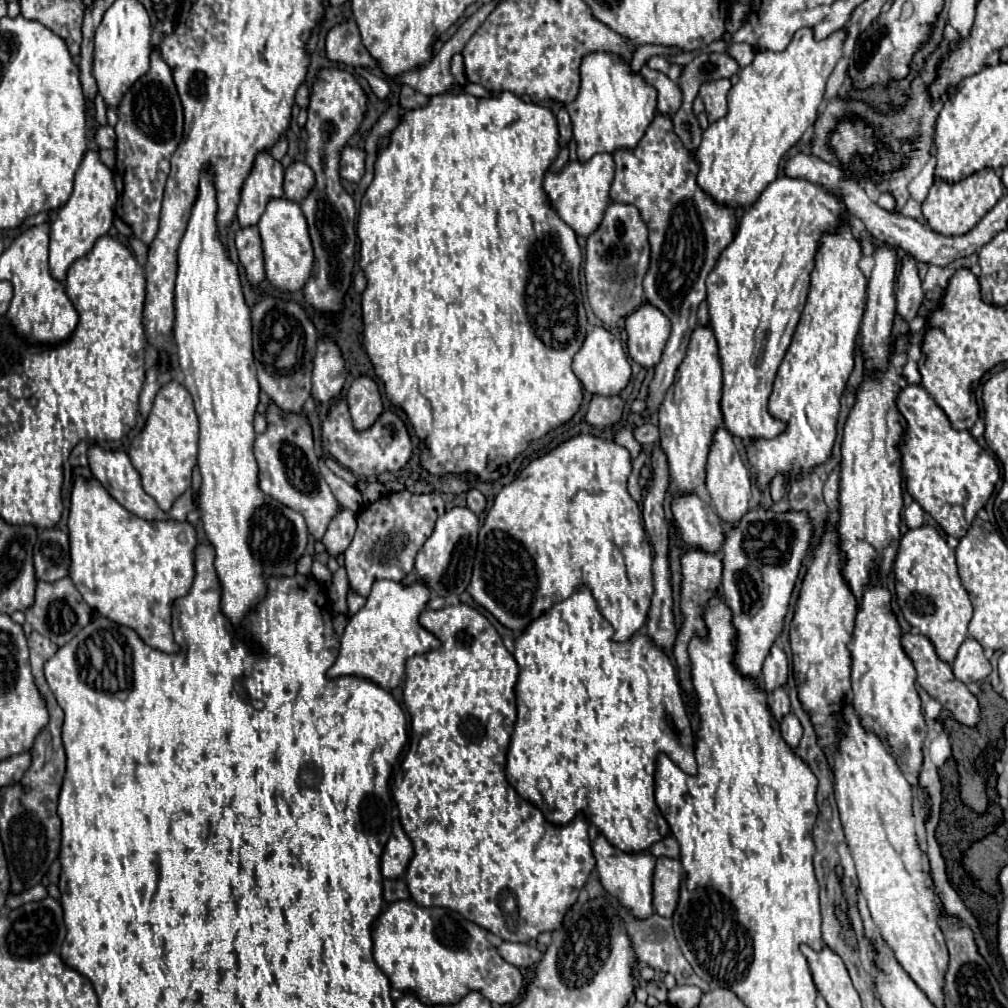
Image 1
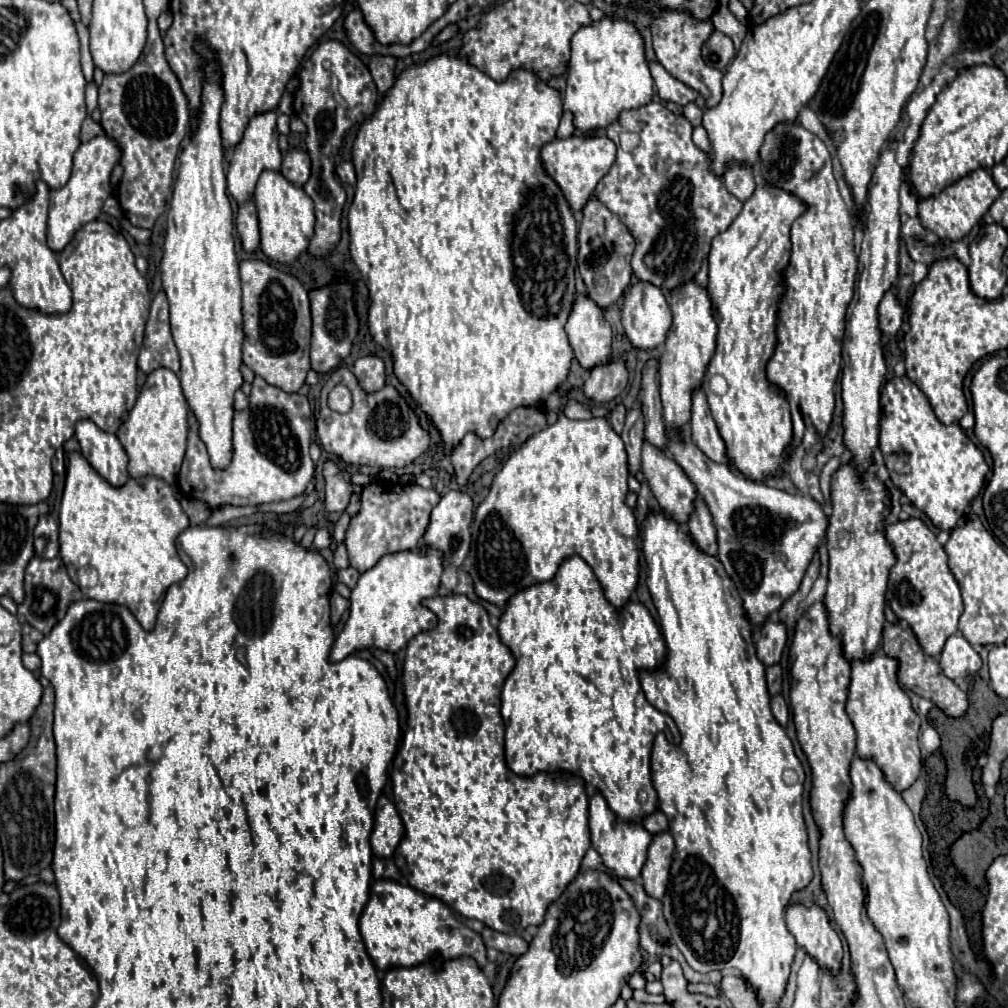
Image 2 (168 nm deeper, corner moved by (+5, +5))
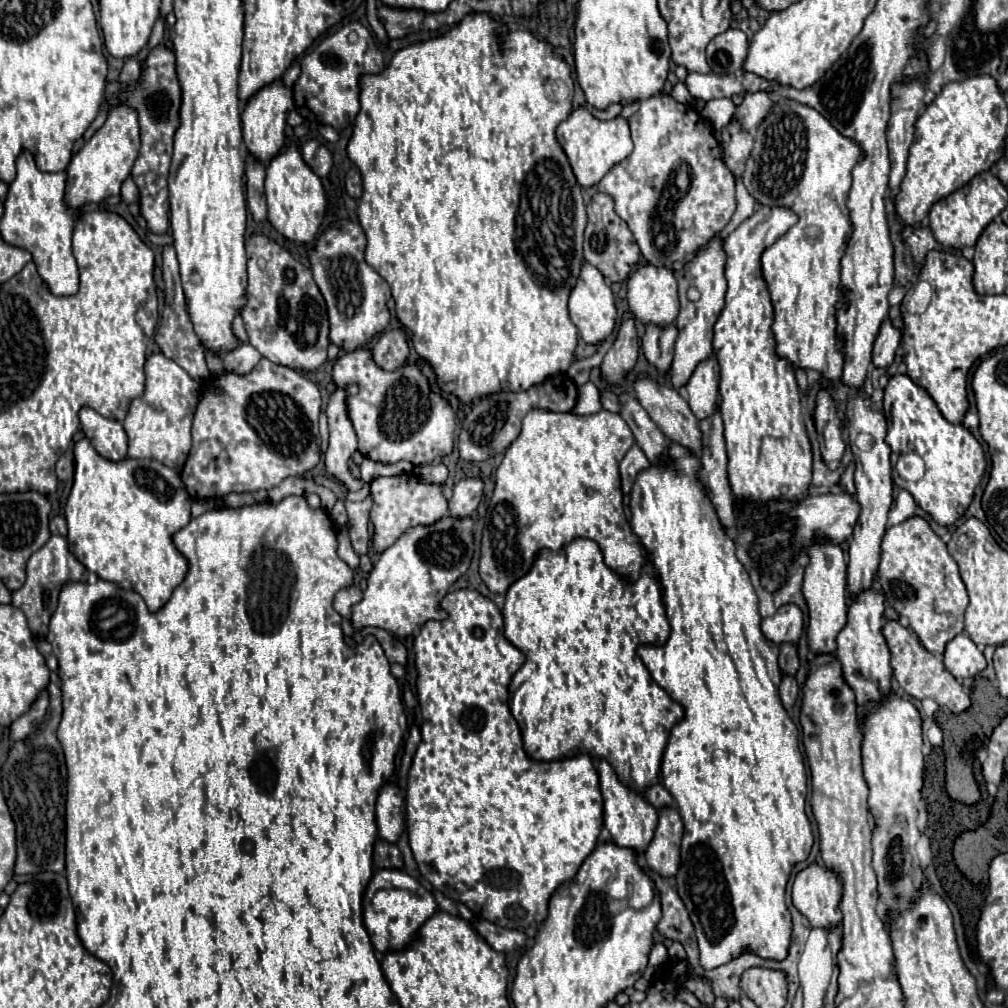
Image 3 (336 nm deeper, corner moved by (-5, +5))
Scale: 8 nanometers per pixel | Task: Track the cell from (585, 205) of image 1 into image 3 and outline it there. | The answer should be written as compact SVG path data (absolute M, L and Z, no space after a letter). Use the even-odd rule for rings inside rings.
M586 106L574 110L568 120L564 120L556 128L556 138L562 146L562 150L568 156L568 162L572 166L572 172L582 188L596 186L618 162L622 162L632 152L632 140L630 130L624 118L614 118L608 122L600 122L592 118L592 114L586 110Z

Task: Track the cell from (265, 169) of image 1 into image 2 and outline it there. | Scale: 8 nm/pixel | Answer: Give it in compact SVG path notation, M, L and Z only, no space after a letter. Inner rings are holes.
M268 110L250 118L242 140L232 150L232 160L228 164L228 192L240 204L254 194L254 186L262 170L280 170L280 150L278 150L278 130L276 130L276 110Z

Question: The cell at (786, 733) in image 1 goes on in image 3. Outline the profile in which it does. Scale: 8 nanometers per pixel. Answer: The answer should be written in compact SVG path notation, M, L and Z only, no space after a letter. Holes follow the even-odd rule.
M784 676L782 684L780 684L780 700L782 700L782 704L784 704L784 708L788 712L792 710L796 698L798 698L798 684L796 684L796 680L792 676Z

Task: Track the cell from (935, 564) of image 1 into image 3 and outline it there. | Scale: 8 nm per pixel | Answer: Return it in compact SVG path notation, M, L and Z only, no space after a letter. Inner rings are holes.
M912 516L886 530L878 578L886 602L908 618L910 630L922 646L932 654L944 654L946 644L964 630L964 612L970 600L954 558L924 518Z

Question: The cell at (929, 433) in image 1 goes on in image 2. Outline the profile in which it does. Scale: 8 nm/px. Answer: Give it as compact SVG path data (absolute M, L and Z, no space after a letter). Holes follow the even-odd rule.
M894 376L888 380L880 394L882 420L880 420L880 450L886 466L892 466L894 454L904 452L910 456L912 472L906 476L890 470L890 480L900 488L908 500L922 510L936 528L952 530L958 518L964 514L970 500L980 492L988 464L976 444L964 434L960 424L944 426L932 412L930 402L920 388L904 378Z

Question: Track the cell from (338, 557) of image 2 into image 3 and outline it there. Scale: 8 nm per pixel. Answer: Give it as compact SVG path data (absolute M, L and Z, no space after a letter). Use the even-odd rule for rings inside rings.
M370 495L362 502L350 502L344 500L346 512L348 512L347 532L352 540L352 546L356 554L366 554L368 552L368 542L370 542L370 508L373 506L373 500Z

